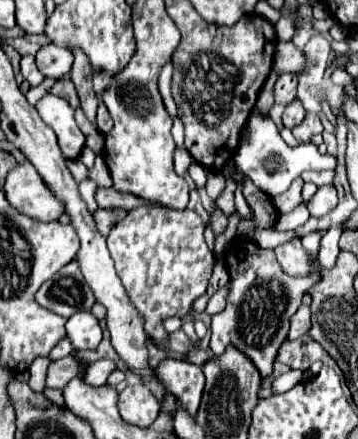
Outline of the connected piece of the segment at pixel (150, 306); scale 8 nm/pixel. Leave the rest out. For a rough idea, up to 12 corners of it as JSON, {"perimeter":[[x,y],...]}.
{"perimeter":[[140,205],[108,233],[152,339],[216,259],[192,209]]}

